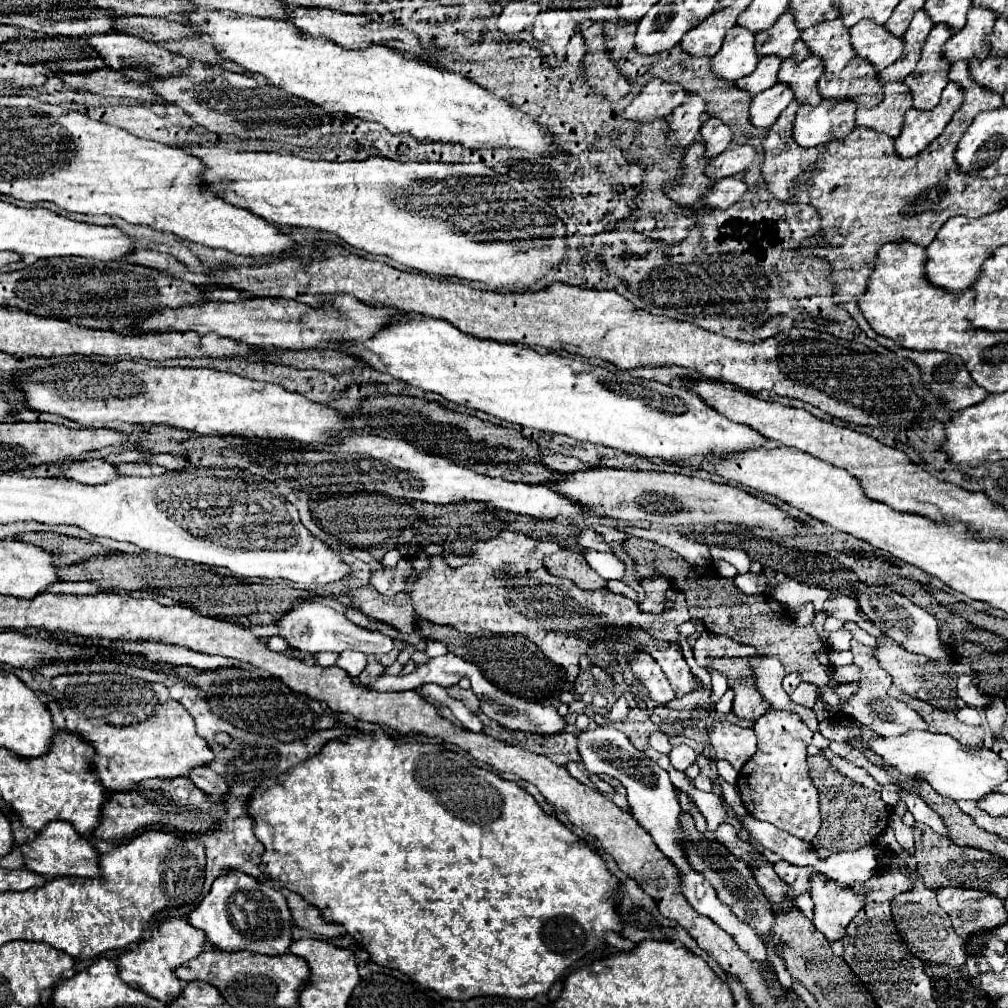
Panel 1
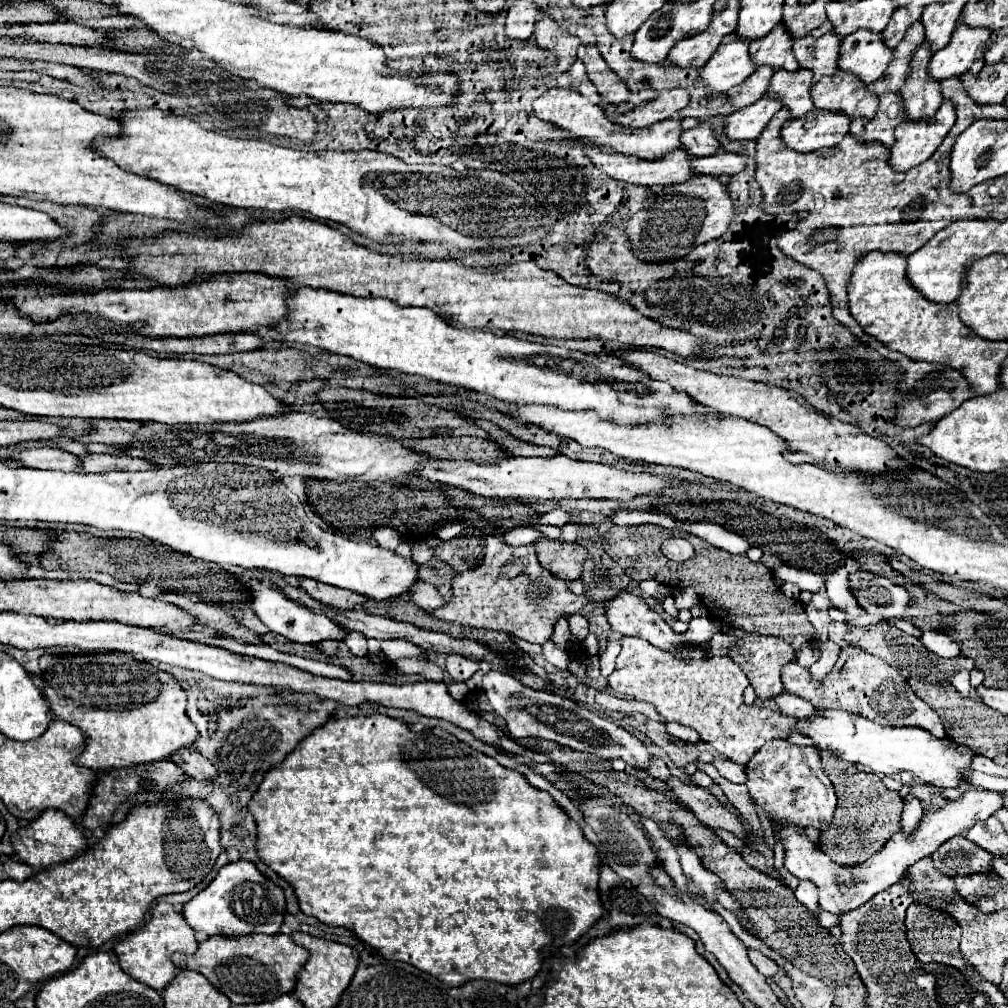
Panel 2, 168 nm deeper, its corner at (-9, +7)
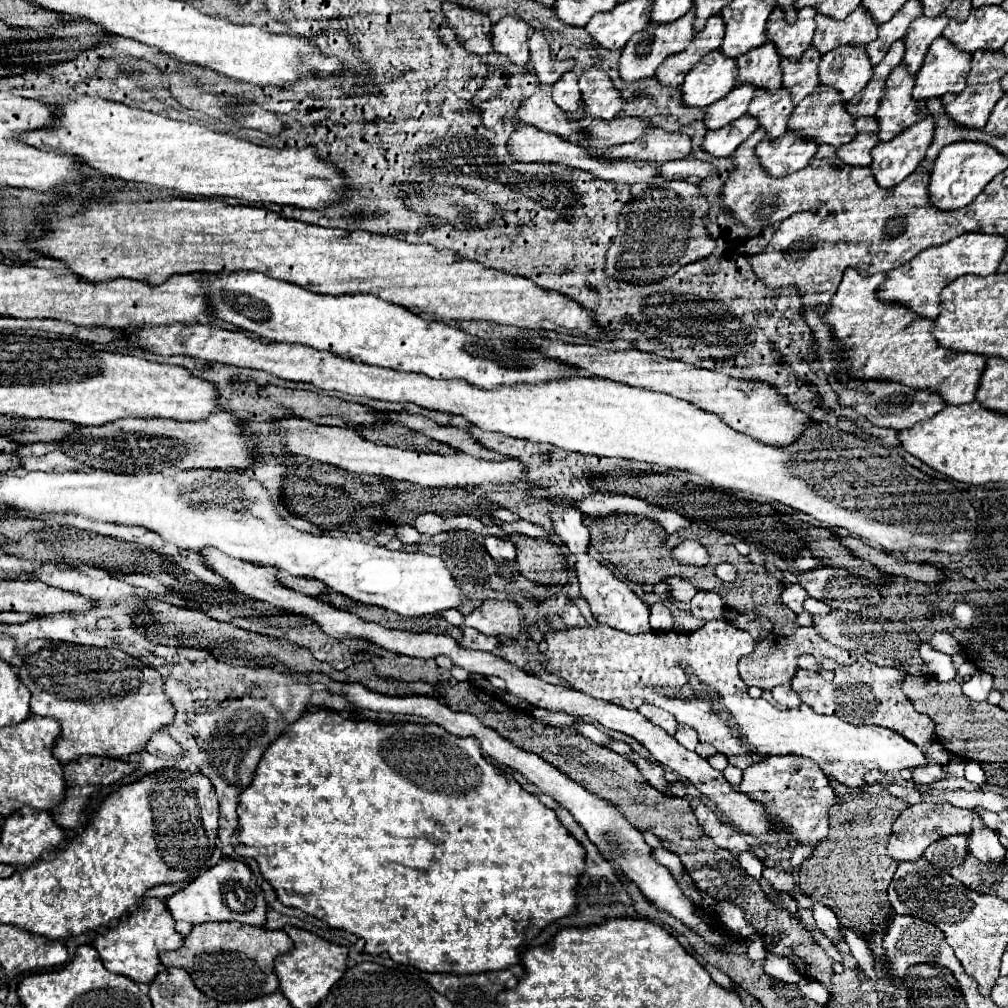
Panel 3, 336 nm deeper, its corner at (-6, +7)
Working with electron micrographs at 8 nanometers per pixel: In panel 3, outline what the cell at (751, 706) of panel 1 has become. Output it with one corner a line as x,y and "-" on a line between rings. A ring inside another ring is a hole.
797,628
795,634
791,636
779,636
779,634
769,634
767,640
755,644
755,652
739,662
739,674
747,686
759,686
763,690
771,690
779,684
789,682
795,674
795,658
801,654
811,654
811,656
823,656
821,654
821,638
813,632
813,628

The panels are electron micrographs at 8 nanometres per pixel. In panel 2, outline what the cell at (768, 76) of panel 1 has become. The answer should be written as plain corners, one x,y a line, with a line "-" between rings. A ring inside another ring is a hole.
760,66
752,72
750,78
746,78
742,84
738,84
736,88
730,88
728,90
728,96
732,100
732,106
734,110
740,110
744,106
750,106
754,104
756,100
760,100
766,90
768,90
768,84
770,84
770,78
774,74
774,68
768,68
768,66

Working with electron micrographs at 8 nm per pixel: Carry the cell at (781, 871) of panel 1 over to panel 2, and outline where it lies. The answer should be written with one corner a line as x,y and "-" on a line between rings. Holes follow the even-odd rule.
800,880
798,888
796,888
796,898
812,912
818,910
818,890
816,884
812,884
810,880

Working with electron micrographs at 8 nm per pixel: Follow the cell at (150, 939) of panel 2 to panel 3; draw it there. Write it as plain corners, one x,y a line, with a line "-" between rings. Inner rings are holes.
145,898
137,912
129,914
129,918
115,928
109,928
107,934
101,934
93,940
95,950
99,952
103,966
113,972
131,978
137,984
149,984
159,968
159,952
161,950
177,950
183,944
183,936
175,932
175,920
169,916
163,900
159,898

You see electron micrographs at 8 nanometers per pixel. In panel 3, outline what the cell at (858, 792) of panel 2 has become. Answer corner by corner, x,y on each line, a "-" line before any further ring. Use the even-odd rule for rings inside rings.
833,778
829,780
833,782
841,804
833,806
833,812
829,814
829,836
817,848
813,848
813,856
803,862
799,870
799,884
809,898
831,908
843,928
853,930
861,938
869,938
879,934
881,928
885,928
893,920
891,904
887,900
887,888
897,870
897,862
891,856
887,856
887,842
891,836
891,826
897,820
897,816
907,808
907,802
893,798
881,784
869,784
863,790
857,790
845,788

